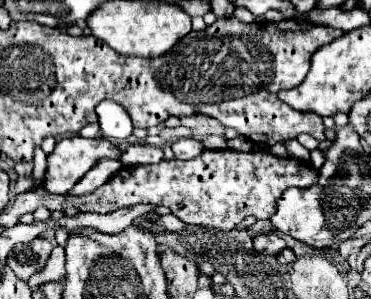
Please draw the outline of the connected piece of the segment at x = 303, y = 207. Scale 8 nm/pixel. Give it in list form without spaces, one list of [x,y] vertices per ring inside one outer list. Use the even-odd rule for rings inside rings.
[[[325,174],[325,178],[321,176],[319,182],[309,188],[291,187],[287,189],[277,204],[275,216],[271,218],[273,228],[309,244],[309,246],[315,246],[315,248],[329,248],[333,244],[349,240],[355,234],[353,228],[349,228],[349,232],[341,232],[341,236],[329,236],[329,232],[325,232],[325,216],[321,216],[321,204],[325,198],[324,188],[329,184],[329,178],[333,178],[333,176]],[[321,232],[323,232],[323,236],[319,236]]]

